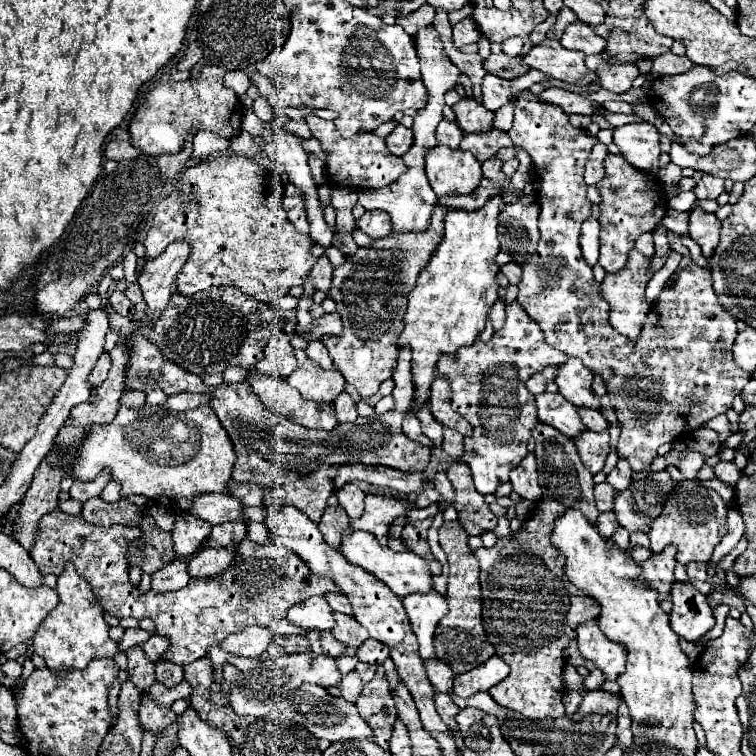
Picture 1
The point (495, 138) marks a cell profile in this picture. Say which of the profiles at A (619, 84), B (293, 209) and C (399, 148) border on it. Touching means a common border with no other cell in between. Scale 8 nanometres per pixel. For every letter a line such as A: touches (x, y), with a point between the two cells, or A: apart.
A: apart
B: apart
C: apart

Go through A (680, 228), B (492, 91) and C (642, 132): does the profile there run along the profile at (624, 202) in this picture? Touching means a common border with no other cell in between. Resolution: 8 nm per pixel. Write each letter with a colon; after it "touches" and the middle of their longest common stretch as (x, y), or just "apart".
A: touches (663, 215)
B: apart
C: touches (635, 167)

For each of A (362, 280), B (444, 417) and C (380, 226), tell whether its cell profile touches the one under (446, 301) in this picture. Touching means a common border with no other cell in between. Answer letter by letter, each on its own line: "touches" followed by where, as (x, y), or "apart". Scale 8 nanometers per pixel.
A: touches (424, 268)
B: touches (430, 388)
C: apart

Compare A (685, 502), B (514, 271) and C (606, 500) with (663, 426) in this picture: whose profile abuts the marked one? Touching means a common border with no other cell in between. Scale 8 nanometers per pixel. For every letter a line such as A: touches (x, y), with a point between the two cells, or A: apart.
A: apart
B: touches (520, 276)
C: apart

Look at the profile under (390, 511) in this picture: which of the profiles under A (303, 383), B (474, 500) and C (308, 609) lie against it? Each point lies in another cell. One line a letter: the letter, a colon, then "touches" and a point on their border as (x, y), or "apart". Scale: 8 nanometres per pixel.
A: apart
B: apart
C: apart

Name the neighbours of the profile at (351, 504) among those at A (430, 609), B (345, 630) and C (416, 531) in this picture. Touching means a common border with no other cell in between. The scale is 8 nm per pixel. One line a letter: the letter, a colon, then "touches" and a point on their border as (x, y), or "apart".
A: apart
B: apart
C: apart

